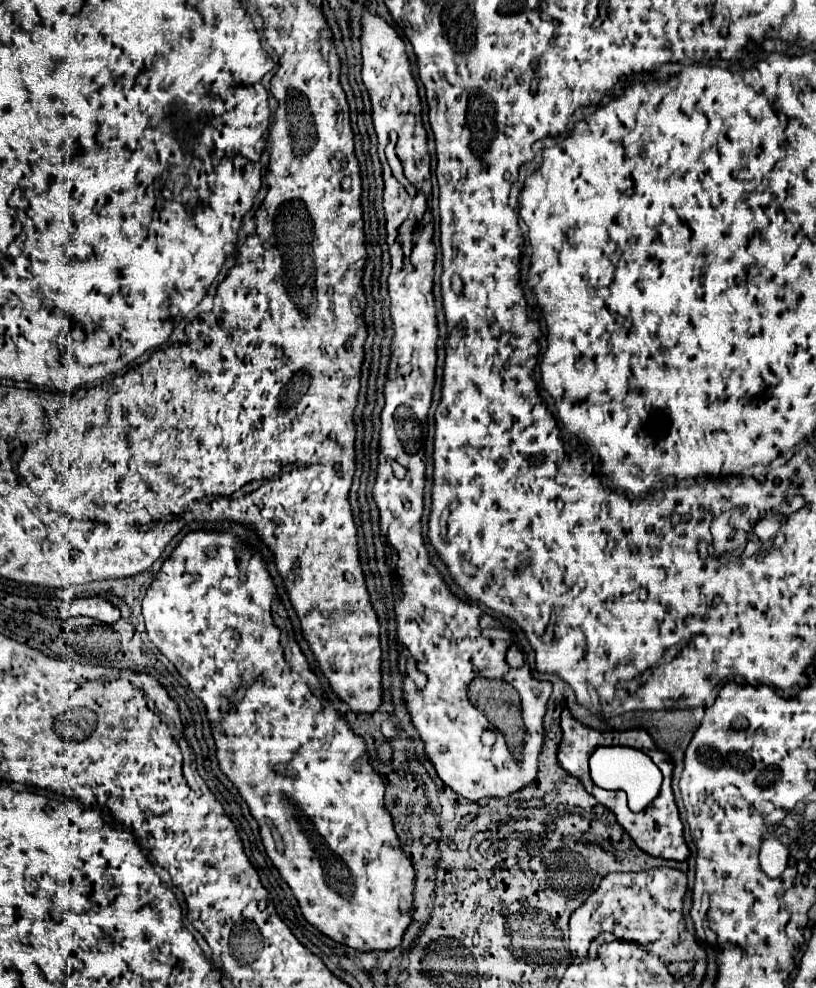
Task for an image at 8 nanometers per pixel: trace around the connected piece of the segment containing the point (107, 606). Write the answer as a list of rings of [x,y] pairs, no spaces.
[[[95,597],[95,619],[103,621],[103,623],[115,623],[119,619],[119,609],[113,607],[109,601]]]

